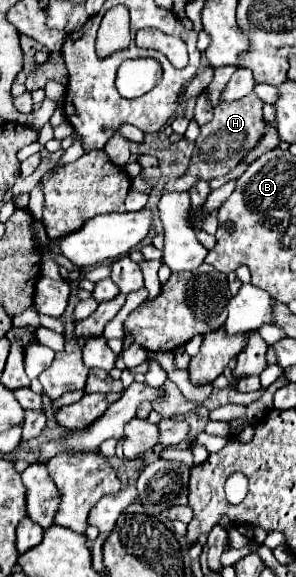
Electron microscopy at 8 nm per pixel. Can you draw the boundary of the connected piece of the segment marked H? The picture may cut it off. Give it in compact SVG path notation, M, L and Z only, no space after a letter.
M249 93L247 97L243 97L241 101L235 101L235 103L225 103L219 99L219 103L215 105L215 117L201 127L201 135L195 141L195 149L193 149L185 175L181 175L177 179L169 179L163 185L161 195L171 193L171 191L189 191L201 179L213 181L213 179L225 177L241 161L241 157L249 149L255 147L255 143L263 135L265 125L263 125L261 107L263 107L263 103L259 101L259 97L255 93Z

